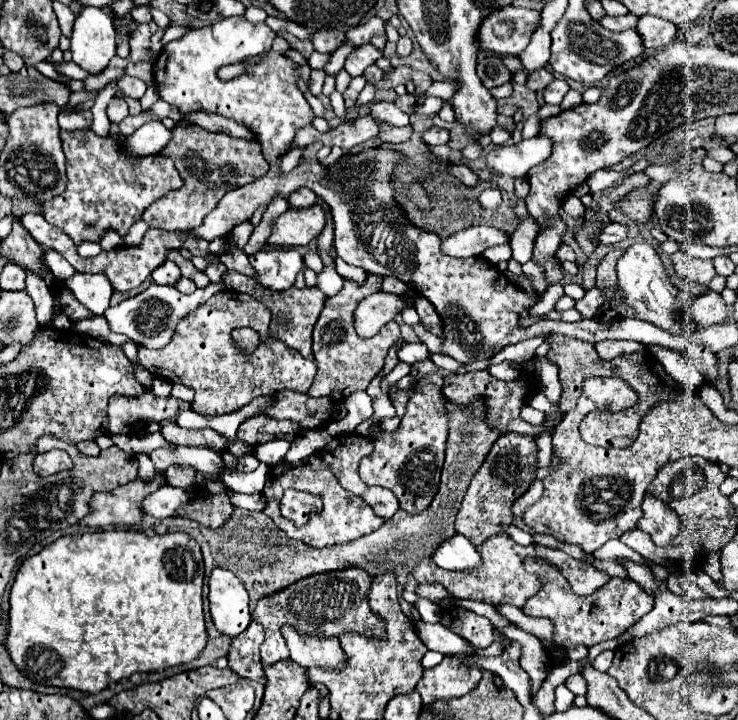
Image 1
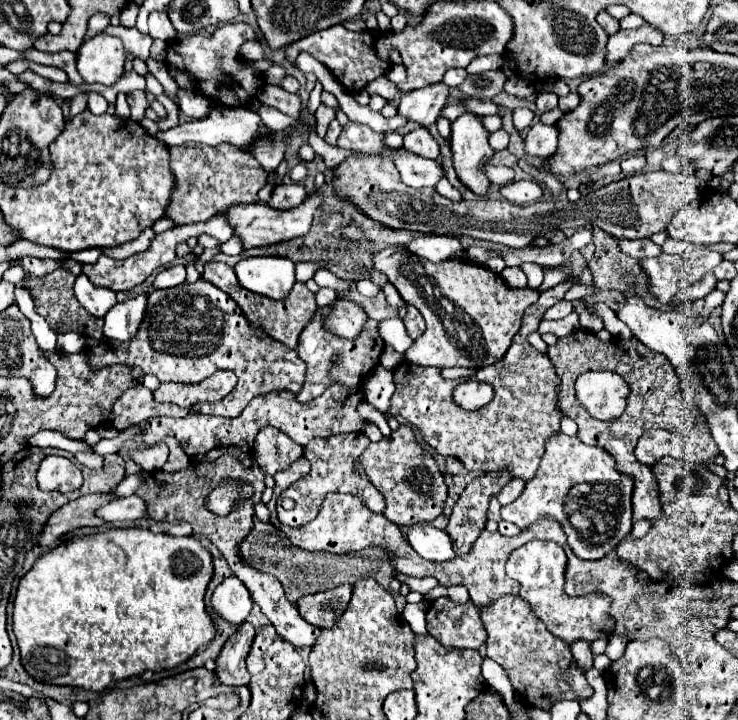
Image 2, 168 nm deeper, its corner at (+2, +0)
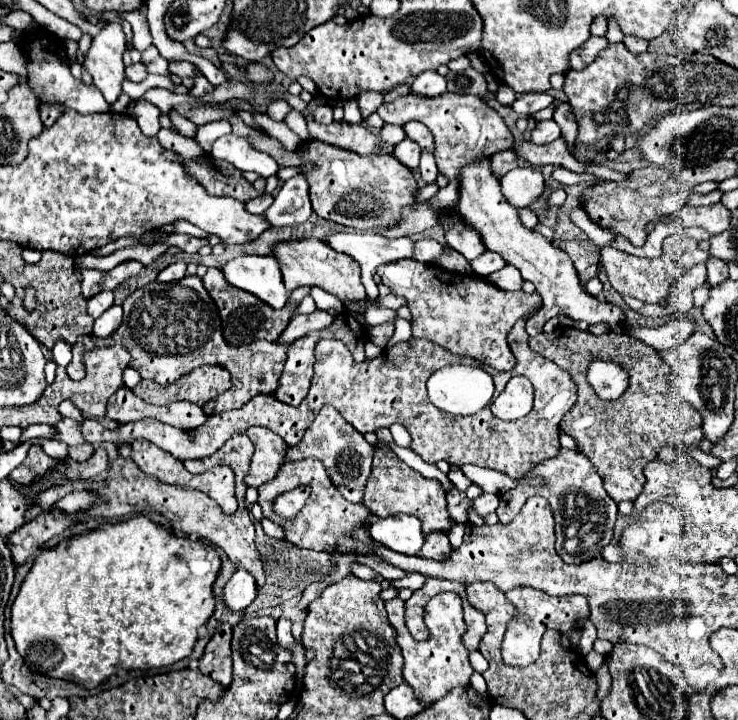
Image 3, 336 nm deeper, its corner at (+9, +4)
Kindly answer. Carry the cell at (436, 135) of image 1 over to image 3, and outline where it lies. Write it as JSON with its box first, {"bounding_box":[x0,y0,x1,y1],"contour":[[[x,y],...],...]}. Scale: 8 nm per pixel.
{"bounding_box":[393,138,421,170],"contour":[[[405,138],[403,142],[399,142],[397,146],[395,146],[395,154],[393,154],[401,164],[405,164],[405,168],[409,168],[409,170],[417,170],[417,166],[419,166],[419,156],[421,156],[421,148],[419,148],[419,144],[417,142],[413,142],[413,140],[409,140],[409,138]]]}

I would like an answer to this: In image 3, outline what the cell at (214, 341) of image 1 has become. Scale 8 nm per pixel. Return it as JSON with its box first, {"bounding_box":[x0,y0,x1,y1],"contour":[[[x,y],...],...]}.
{"bounding_box":[67,276,287,414],"contour":[[[185,276],[177,282],[161,284],[153,282],[147,284],[133,294],[129,294],[123,302],[123,322],[109,338],[95,338],[95,336],[81,336],[81,340],[73,346],[73,360],[67,366],[67,376],[71,380],[85,378],[83,354],[87,350],[107,346],[107,344],[121,344],[131,354],[131,368],[135,368],[143,380],[161,378],[161,382],[175,382],[183,374],[191,372],[201,364],[221,364],[231,372],[233,388],[219,394],[215,400],[203,406],[205,414],[225,412],[241,408],[257,394],[273,394],[277,388],[277,380],[285,366],[285,352],[287,346],[259,342],[259,344],[245,344],[245,346],[229,346],[221,334],[221,320],[217,308],[209,294],[203,288],[199,276]]]}

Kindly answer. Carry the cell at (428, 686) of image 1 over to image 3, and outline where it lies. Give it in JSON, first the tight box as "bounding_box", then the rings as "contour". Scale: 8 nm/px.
{"bounding_box":[385,592,473,704],"contour":[[[455,592],[437,594],[427,602],[423,620],[425,620],[425,626],[429,628],[429,640],[423,640],[423,642],[417,642],[409,634],[409,630],[403,622],[405,604],[401,598],[387,600],[385,610],[387,610],[389,624],[397,632],[397,646],[401,648],[403,658],[405,658],[403,678],[407,684],[413,686],[417,698],[433,704],[433,702],[441,700],[449,690],[469,684],[473,668],[469,664],[469,650],[463,646],[463,634],[467,632],[467,628],[465,628],[465,620],[463,620],[461,598]]]}

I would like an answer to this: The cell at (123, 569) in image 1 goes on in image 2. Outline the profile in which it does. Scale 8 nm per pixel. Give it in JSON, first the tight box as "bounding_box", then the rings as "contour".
{"bounding_box":[12,528,216,692],"contour":[[[112,528],[106,532],[100,532],[100,534],[74,536],[66,542],[62,542],[60,546],[42,554],[34,562],[34,566],[22,576],[18,590],[16,590],[14,612],[12,612],[14,624],[12,626],[14,626],[18,646],[20,646],[20,654],[22,654],[22,666],[34,680],[44,682],[44,684],[78,686],[84,690],[102,692],[112,680],[124,680],[130,676],[138,676],[146,670],[160,672],[160,670],[174,668],[174,666],[186,662],[188,658],[192,658],[196,654],[196,650],[200,646],[208,646],[216,634],[212,618],[208,616],[206,606],[204,606],[204,594],[206,594],[206,586],[212,578],[212,570],[214,568],[212,568],[208,550],[204,550],[194,536],[152,534],[150,530],[144,530],[144,528]]]}

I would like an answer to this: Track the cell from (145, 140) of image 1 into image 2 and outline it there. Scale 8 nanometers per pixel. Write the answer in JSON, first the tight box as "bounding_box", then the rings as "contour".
{"bounding_box":[154,104,262,150],"contour":[[[218,104],[216,108],[212,108],[212,112],[206,118],[192,120],[186,124],[178,124],[170,130],[156,132],[154,136],[156,136],[156,140],[160,140],[166,146],[178,146],[178,144],[186,144],[186,142],[200,142],[200,144],[216,146],[216,144],[228,142],[228,144],[234,144],[236,148],[244,150],[256,138],[256,130],[260,124],[262,124],[260,116],[248,108],[228,108],[228,106]]]}

